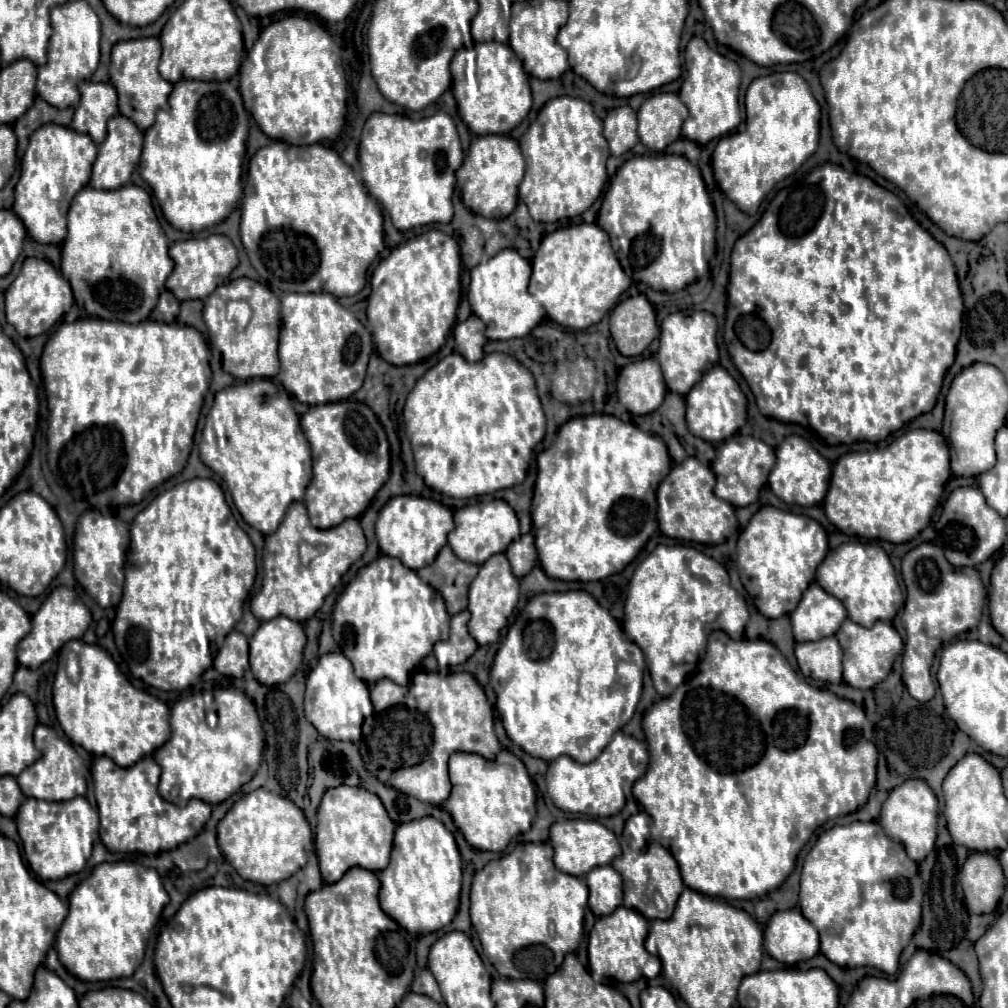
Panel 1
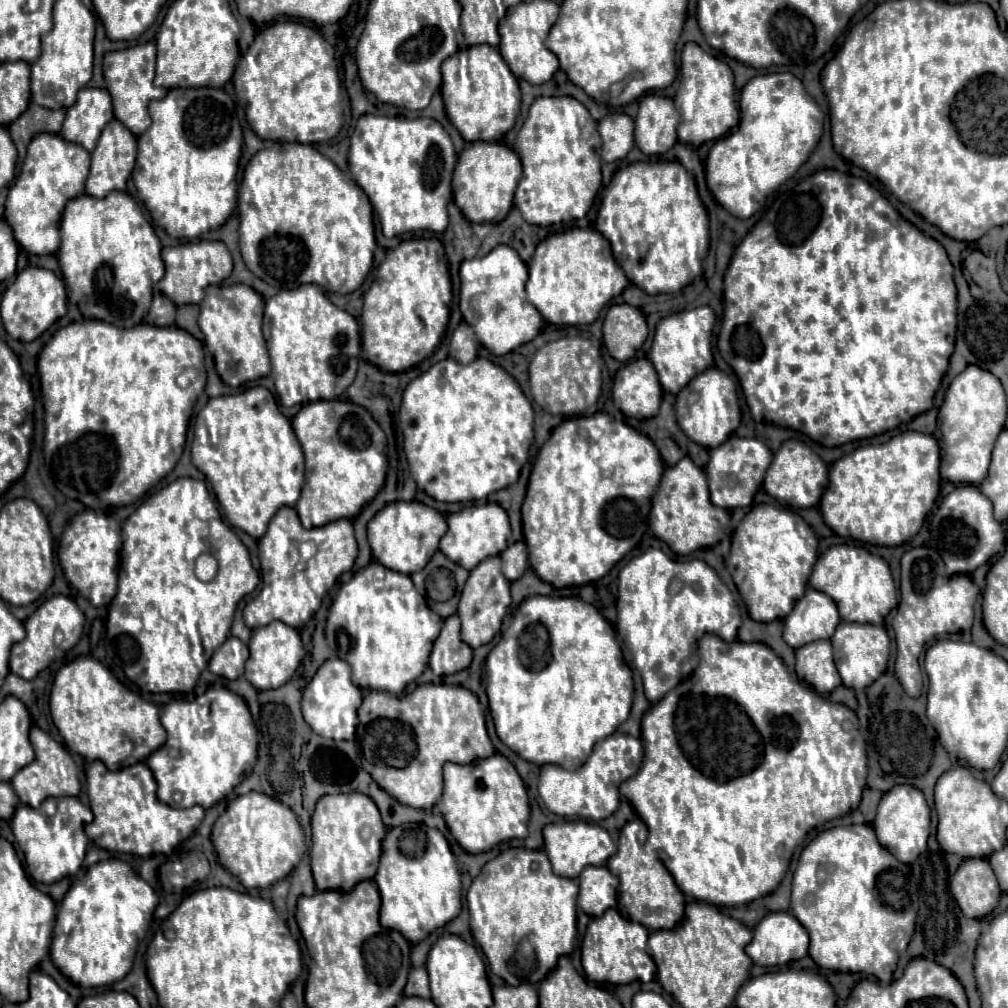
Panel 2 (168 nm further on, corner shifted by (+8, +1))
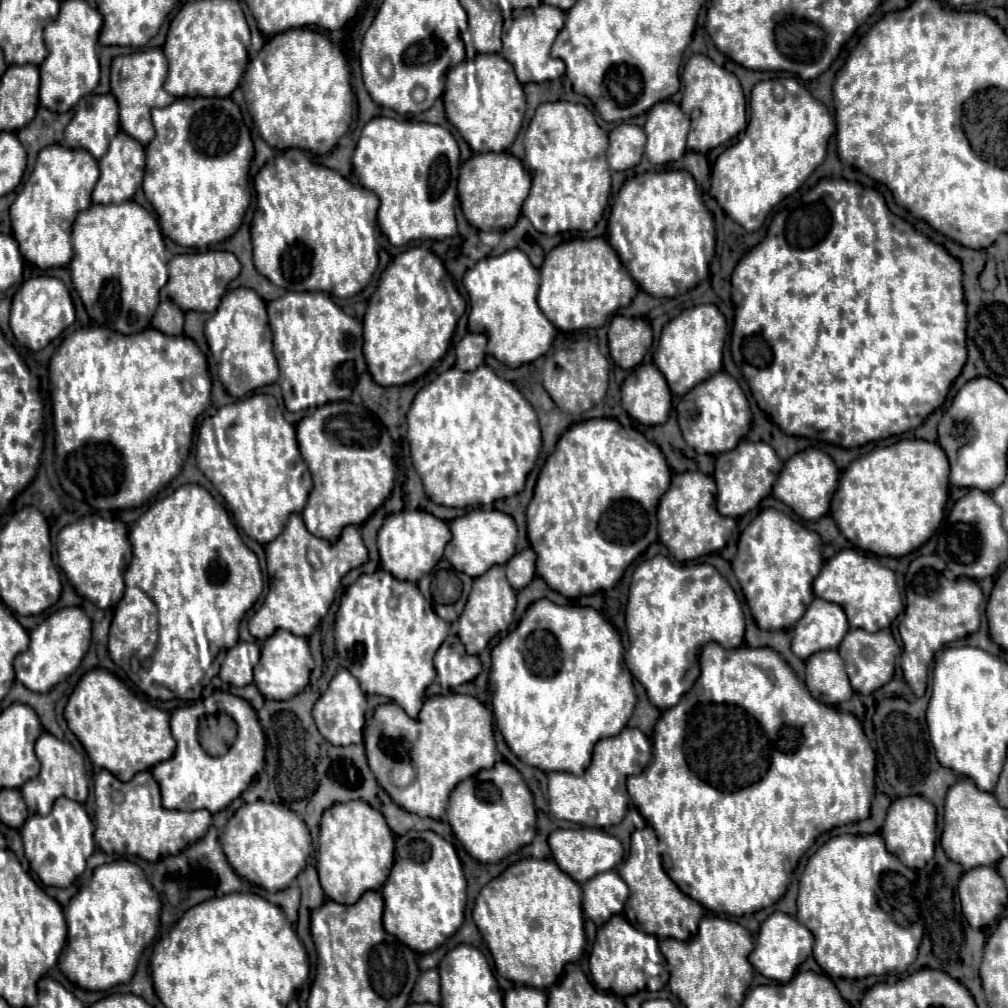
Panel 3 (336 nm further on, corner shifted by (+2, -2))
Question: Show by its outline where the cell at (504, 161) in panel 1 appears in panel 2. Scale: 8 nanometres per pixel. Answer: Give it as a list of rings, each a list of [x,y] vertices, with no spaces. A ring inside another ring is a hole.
[[[472,142],[460,154],[454,170],[452,178],[454,202],[470,222],[476,224],[492,220],[502,222],[512,208],[514,190],[516,182],[520,180],[520,174],[522,174],[520,158],[508,146],[498,142]]]

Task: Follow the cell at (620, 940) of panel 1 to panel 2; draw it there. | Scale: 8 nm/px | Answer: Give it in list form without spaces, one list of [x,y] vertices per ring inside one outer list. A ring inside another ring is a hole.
[[[614,908],[606,910],[600,918],[592,918],[581,948],[581,961],[587,981],[595,984],[630,984],[653,980],[657,969],[646,951],[648,936],[648,930],[642,924],[622,918]]]

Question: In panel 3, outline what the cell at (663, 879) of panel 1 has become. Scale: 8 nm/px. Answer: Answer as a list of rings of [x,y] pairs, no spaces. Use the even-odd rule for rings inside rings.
[[[652,829],[634,831],[630,839],[630,855],[618,869],[620,877],[624,879],[630,890],[624,915],[633,926],[642,925],[635,928],[646,931],[654,937],[660,937],[660,939],[674,937],[678,941],[684,941],[698,931],[698,921],[704,915],[704,907],[698,905],[696,901],[690,901],[690,897],[686,897],[674,885],[674,881],[670,881],[670,877],[662,867],[660,853],[654,847],[648,847],[648,843],[656,843]]]

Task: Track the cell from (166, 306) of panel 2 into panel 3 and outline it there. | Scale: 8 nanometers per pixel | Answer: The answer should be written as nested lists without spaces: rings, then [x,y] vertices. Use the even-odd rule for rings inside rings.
[[[162,301],[152,319],[152,327],[166,335],[182,335],[184,313],[174,305],[174,301]]]

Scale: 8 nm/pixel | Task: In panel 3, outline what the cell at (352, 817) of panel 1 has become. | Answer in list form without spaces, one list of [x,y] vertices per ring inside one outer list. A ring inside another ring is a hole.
[[[364,801],[336,803],[324,811],[320,823],[320,845],[316,869],[326,897],[354,905],[366,891],[378,891],[394,863],[395,836],[382,813]]]

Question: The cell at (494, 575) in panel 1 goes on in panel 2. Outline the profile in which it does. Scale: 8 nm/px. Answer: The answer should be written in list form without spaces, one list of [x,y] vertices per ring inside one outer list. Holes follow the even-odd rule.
[[[498,556],[486,558],[484,562],[480,562],[480,566],[476,566],[470,572],[468,582],[462,590],[460,604],[458,604],[458,616],[462,620],[464,642],[468,642],[468,646],[472,646],[472,648],[480,648],[482,644],[488,644],[494,638],[494,634],[500,630],[502,618],[504,618],[510,602],[512,602],[510,600],[510,582],[502,574],[500,558]]]

